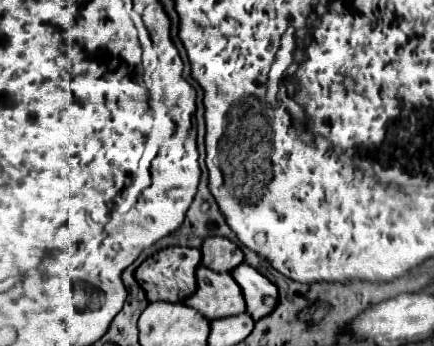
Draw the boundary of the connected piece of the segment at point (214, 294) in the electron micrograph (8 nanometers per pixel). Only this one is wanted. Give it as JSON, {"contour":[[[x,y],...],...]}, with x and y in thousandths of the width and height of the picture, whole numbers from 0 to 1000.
{"contour":[[[454,772],[454,841],[426,864],[426,882],[468,905],[482,928],[565,899],[555,829],[532,789],[500,789],[477,772]]]}

